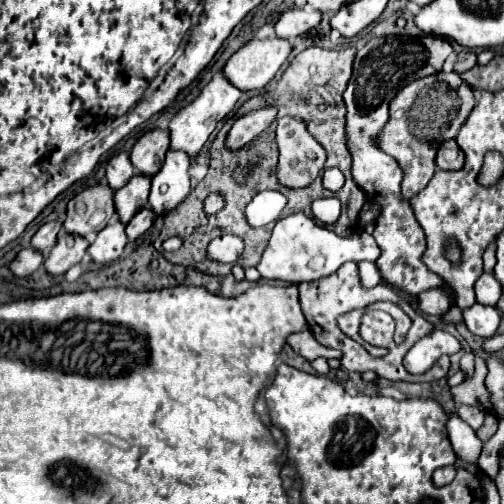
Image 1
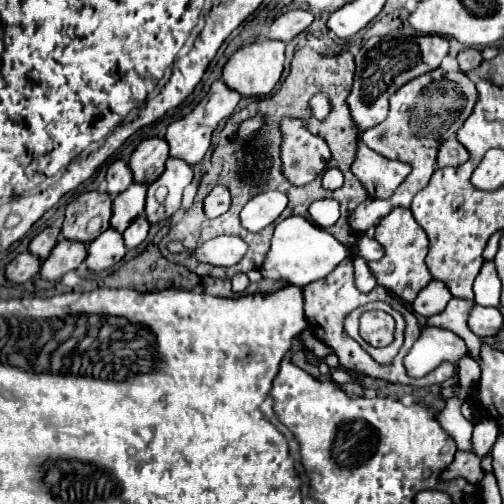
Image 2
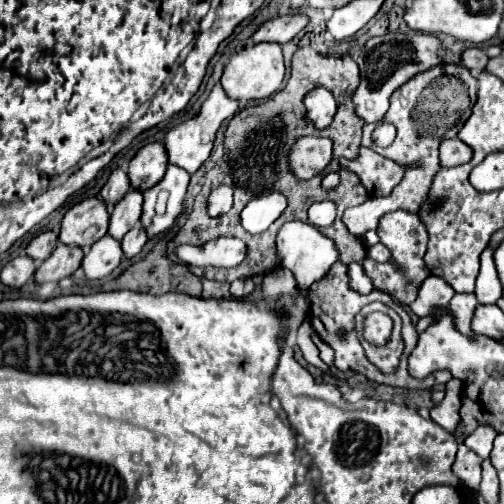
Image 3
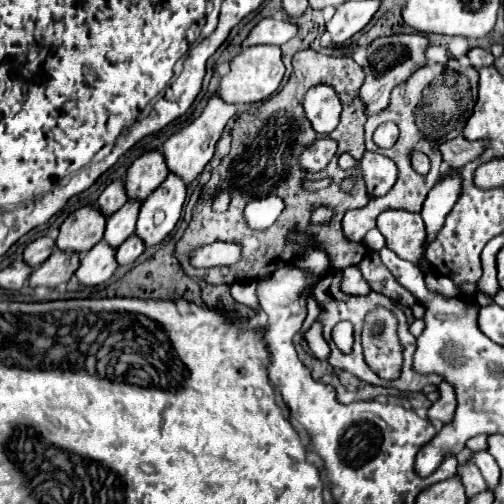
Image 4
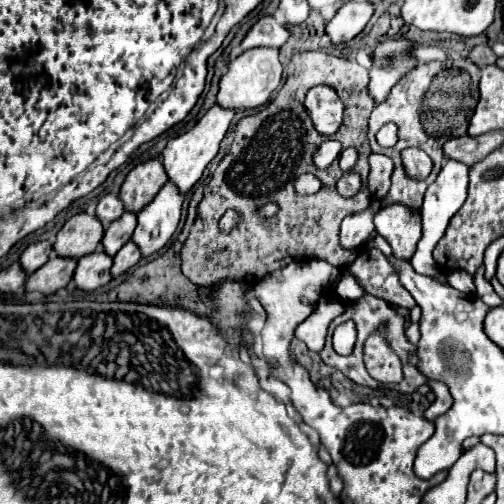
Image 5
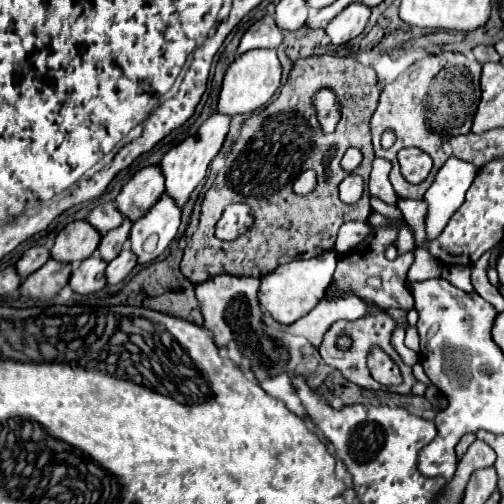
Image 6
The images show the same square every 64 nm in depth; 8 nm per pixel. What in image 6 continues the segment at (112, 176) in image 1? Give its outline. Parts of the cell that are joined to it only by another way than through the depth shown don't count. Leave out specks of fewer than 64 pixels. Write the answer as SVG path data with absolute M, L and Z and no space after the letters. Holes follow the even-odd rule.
M106 202L102 206L96 206L88 216L88 222L92 226L96 226L100 230L100 234L106 234L108 230L120 226L122 220L124 220L124 216L122 216L122 212L118 212L114 202Z

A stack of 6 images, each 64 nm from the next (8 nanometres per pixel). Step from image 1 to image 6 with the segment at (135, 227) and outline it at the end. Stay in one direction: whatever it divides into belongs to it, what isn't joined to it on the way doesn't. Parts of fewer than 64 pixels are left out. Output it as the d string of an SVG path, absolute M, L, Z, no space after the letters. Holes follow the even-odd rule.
M124 248L106 268L108 284L120 284L134 266L136 266L136 256L132 256L130 248Z

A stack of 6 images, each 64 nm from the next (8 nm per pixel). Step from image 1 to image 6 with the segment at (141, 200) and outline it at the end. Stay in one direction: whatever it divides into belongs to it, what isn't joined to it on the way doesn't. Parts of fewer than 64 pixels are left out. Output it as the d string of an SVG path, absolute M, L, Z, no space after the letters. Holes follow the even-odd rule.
M124 218L124 222L120 224L120 228L114 228L112 232L106 232L106 234L102 236L98 250L100 250L100 256L102 256L106 262L110 262L112 258L118 256L118 252L122 250L122 246L124 246L126 240L128 240L130 228L132 228L132 222Z

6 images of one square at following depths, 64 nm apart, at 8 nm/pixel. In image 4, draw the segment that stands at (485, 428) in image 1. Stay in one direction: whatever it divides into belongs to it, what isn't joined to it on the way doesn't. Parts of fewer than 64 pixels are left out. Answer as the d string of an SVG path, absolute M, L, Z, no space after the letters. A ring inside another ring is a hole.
M488 434L470 438L470 440L466 442L466 448L470 448L472 452L482 452L482 450L488 450Z

